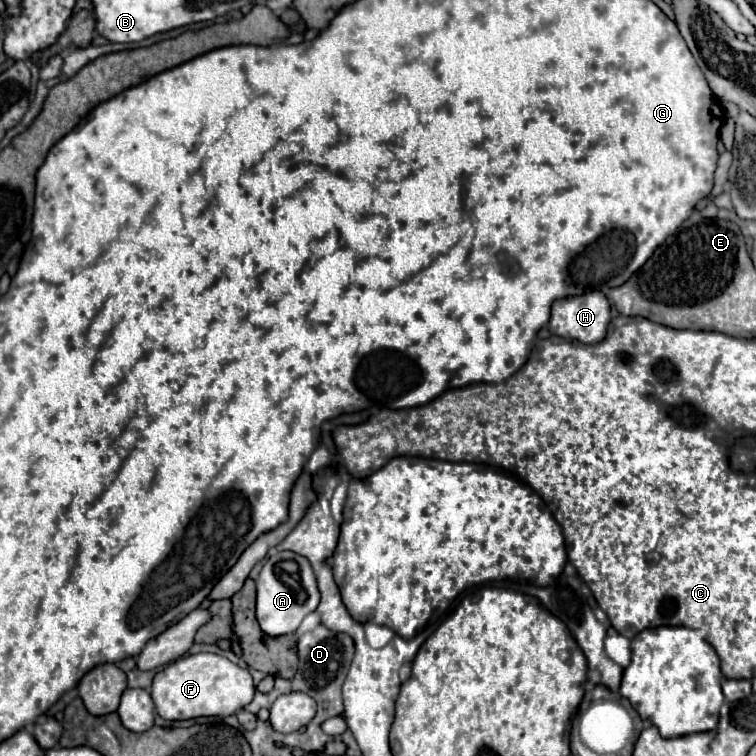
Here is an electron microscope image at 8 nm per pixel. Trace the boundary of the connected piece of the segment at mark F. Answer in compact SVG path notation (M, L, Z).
M197 653L185 655L161 669L151 685L151 697L157 703L157 713L163 719L193 719L193 717L227 717L251 703L255 693L253 679L247 669L231 663L223 655Z

